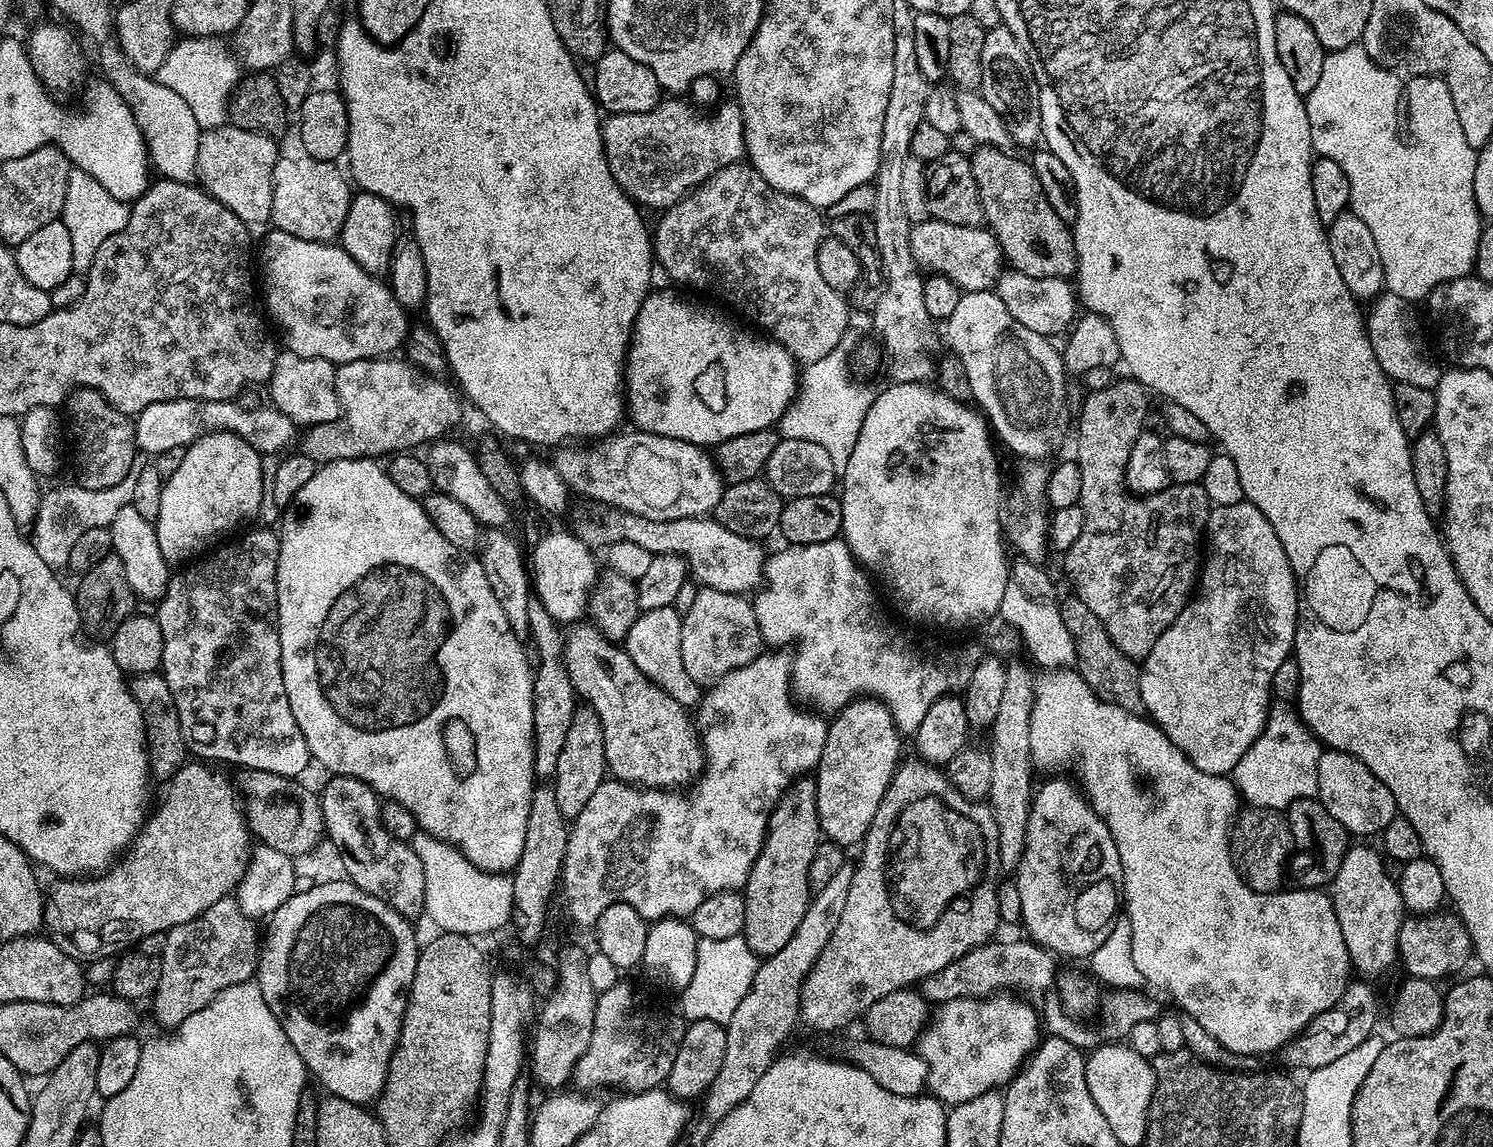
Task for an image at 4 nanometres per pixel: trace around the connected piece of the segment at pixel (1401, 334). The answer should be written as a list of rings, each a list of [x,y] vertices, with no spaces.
[[[1383,291],[1371,301],[1366,312],[1368,337],[1370,346],[1374,346],[1374,358],[1378,358],[1378,366],[1388,375],[1389,380],[1401,384],[1410,382],[1413,386],[1426,386],[1435,389],[1440,381],[1441,365],[1436,365],[1424,336],[1420,333],[1420,320],[1412,316],[1409,301],[1398,298],[1398,294]]]

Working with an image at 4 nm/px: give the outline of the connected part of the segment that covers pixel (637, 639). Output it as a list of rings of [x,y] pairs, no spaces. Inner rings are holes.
[[[672,605],[648,610],[635,620],[624,641],[624,649],[648,680],[652,680],[682,707],[694,710],[699,707],[703,689],[697,685],[682,662],[682,615]]]

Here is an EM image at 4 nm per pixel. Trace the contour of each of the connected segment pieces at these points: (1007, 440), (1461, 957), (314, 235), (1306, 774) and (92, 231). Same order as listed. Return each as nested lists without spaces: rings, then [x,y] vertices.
[[[992,290],[986,292],[963,293],[957,308],[954,309],[954,314],[950,314],[950,318],[946,321],[946,328],[952,331],[952,348],[956,351],[956,356],[960,359],[961,366],[964,367],[964,376],[968,379],[969,386],[972,387],[973,398],[971,397],[971,399],[979,405],[983,415],[987,417],[989,421],[994,422],[995,439],[999,441],[999,443],[1001,440],[1014,455],[1020,456],[1019,458],[1023,458],[1024,460],[1044,460],[1048,458],[1048,455],[1055,450],[1056,443],[1060,440],[1060,435],[1064,432],[1063,426],[1060,425],[1060,415],[1064,412],[1064,399],[1068,396],[1068,384],[1064,381],[1066,369],[1061,349],[1057,347],[1057,345],[1055,348],[1055,346],[1052,345],[1055,343],[1053,343],[1049,337],[1043,336],[1042,334],[1034,334],[1034,330],[1029,330],[1028,327],[1022,326],[1022,322],[1018,322],[1018,318],[1014,318],[1014,314],[1010,314],[1010,310],[1006,310],[1002,298],[998,298],[995,291]]]
[[[1445,910],[1433,914],[1412,914],[1405,919],[1398,934],[1399,963],[1404,964],[1409,977],[1417,976],[1423,980],[1440,982],[1443,976],[1456,972],[1468,956],[1473,955],[1472,939],[1459,916]]]
[[[303,154],[281,155],[272,175],[274,202],[271,223],[281,232],[306,238],[310,242],[327,244],[335,241],[346,222],[346,214],[354,195],[349,177],[342,168],[340,173],[339,167],[339,163],[331,160],[319,160]]]
[[[1276,702],[1269,707],[1266,726],[1262,734],[1258,734],[1254,746],[1250,746],[1246,754],[1242,754],[1242,762],[1238,762],[1238,766],[1230,773],[1230,776],[1245,805],[1254,808],[1286,810],[1290,802],[1298,798],[1318,797],[1318,758],[1321,751],[1320,741],[1300,721],[1299,711],[1291,703]]]
[[[73,168],[66,186],[66,202],[62,219],[66,230],[70,230],[70,251],[74,253],[72,271],[76,274],[87,274],[94,262],[94,254],[98,254],[98,246],[106,242],[114,234],[118,234],[128,221],[129,205],[119,200],[102,186],[90,174],[80,168]]]

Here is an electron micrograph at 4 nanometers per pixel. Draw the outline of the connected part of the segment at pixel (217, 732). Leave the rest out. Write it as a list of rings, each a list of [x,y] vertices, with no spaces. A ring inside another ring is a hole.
[[[259,527],[254,529],[253,532],[246,533],[245,536],[237,535],[235,537],[237,540],[233,544],[226,545],[225,548],[217,547],[211,555],[204,558],[209,558],[209,560],[201,559],[183,570],[177,571],[171,577],[164,596],[158,601],[160,612],[155,613],[156,620],[160,623],[162,630],[162,662],[159,671],[166,678],[166,686],[170,686],[170,690],[174,694],[174,706],[178,706],[178,718],[182,726],[182,734],[191,745],[190,752],[193,757],[204,762],[221,760],[224,764],[236,764],[235,766],[240,768],[266,770],[275,776],[300,778],[300,775],[307,770],[308,764],[313,763],[313,759],[306,746],[306,738],[302,734],[302,730],[298,730],[298,722],[294,722],[294,714],[290,710],[290,698],[286,698],[286,686],[282,682],[282,646],[280,645],[278,622],[276,621],[278,618],[276,571],[280,557],[280,537],[271,527]]]

